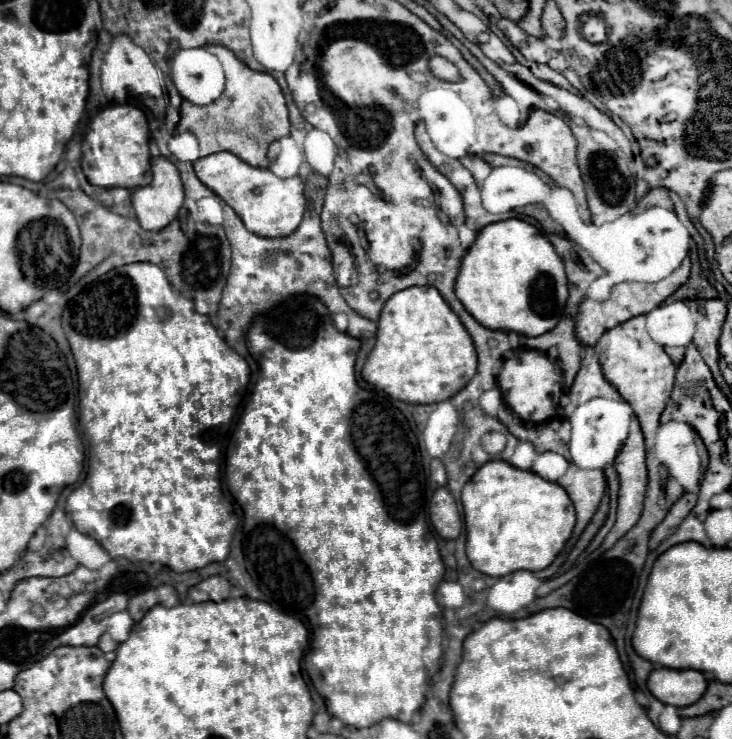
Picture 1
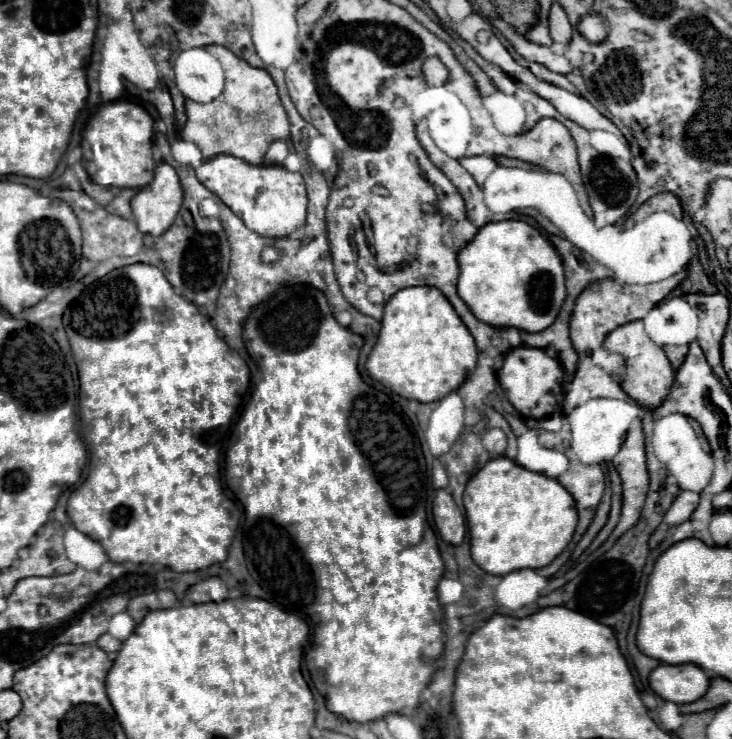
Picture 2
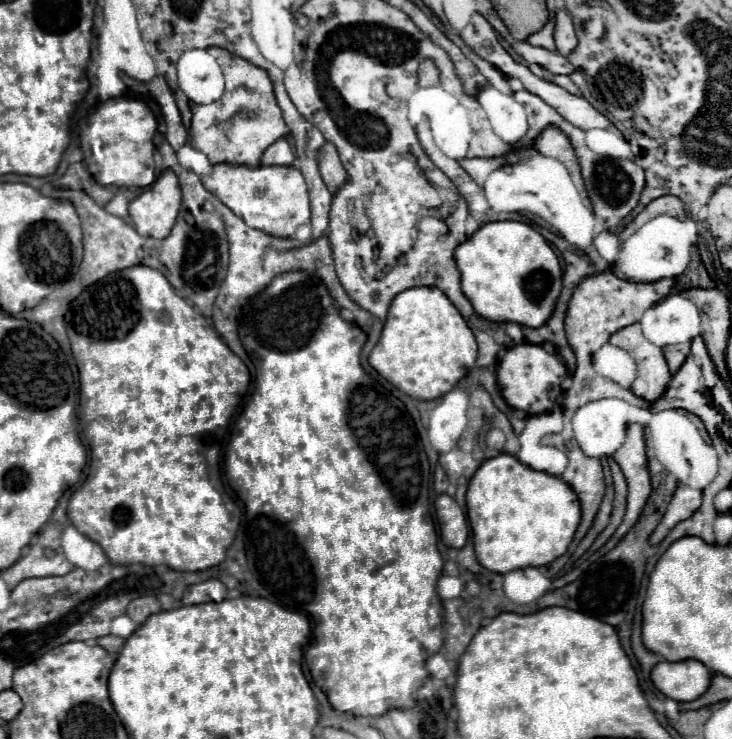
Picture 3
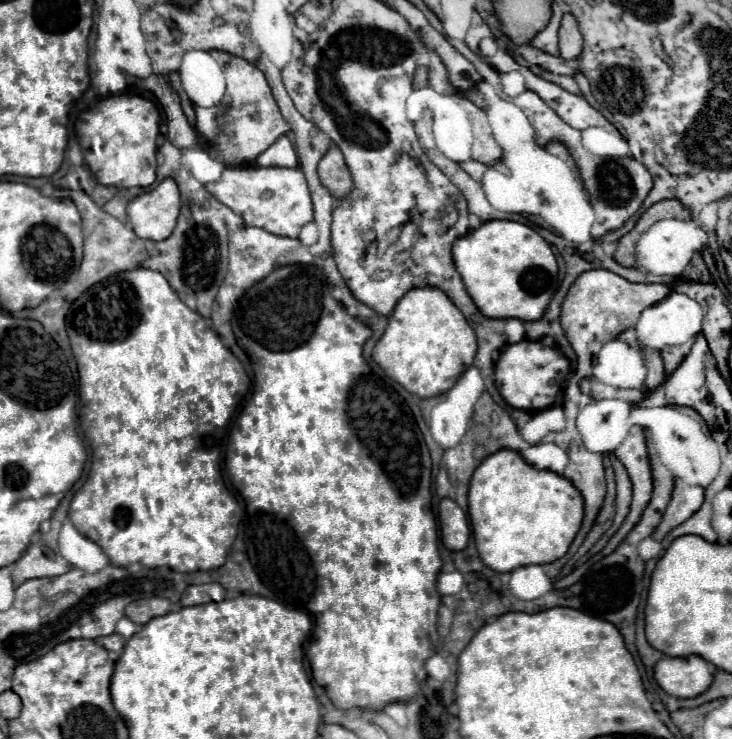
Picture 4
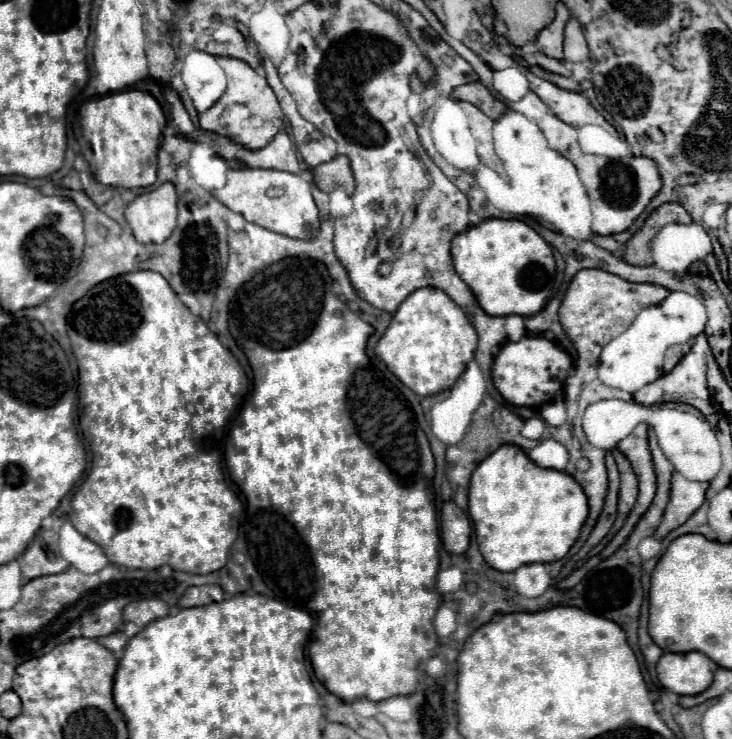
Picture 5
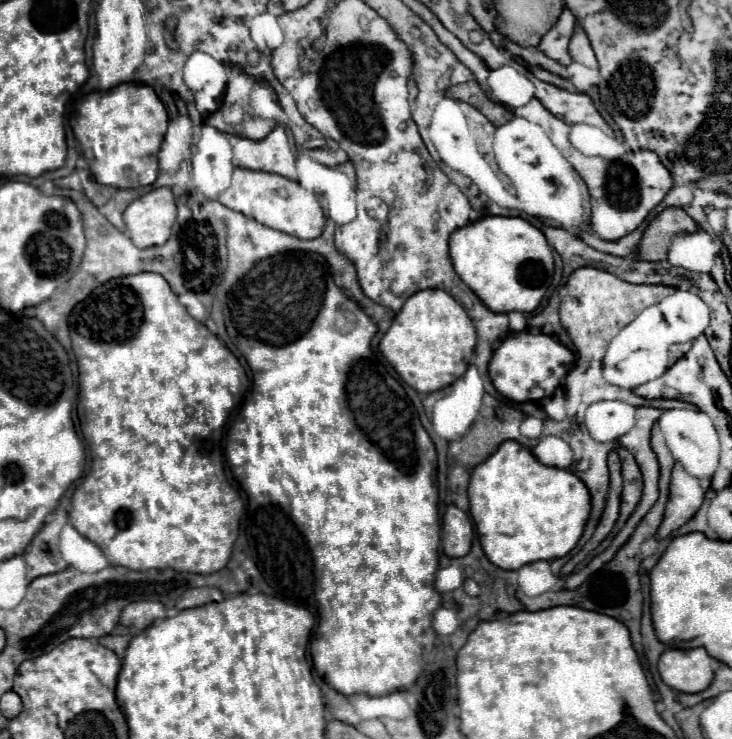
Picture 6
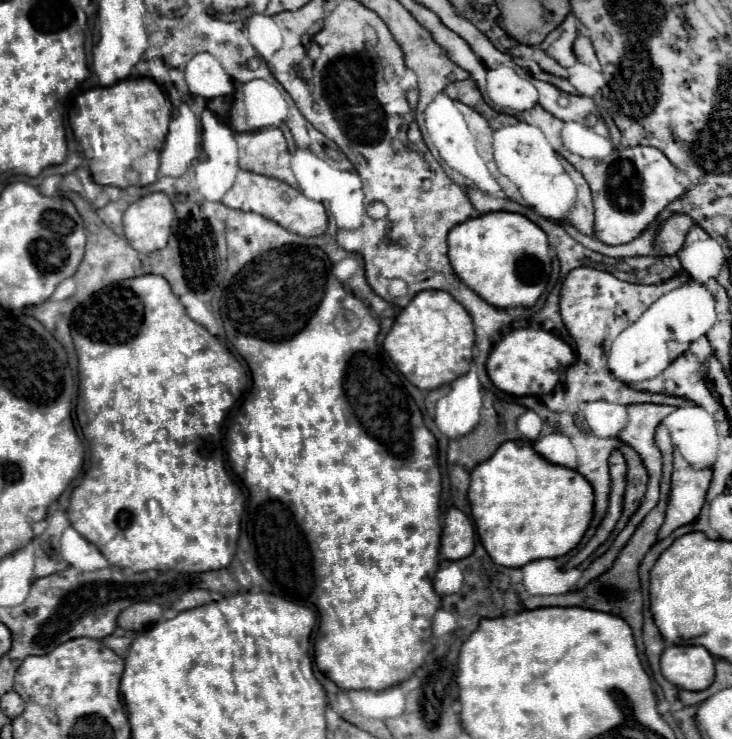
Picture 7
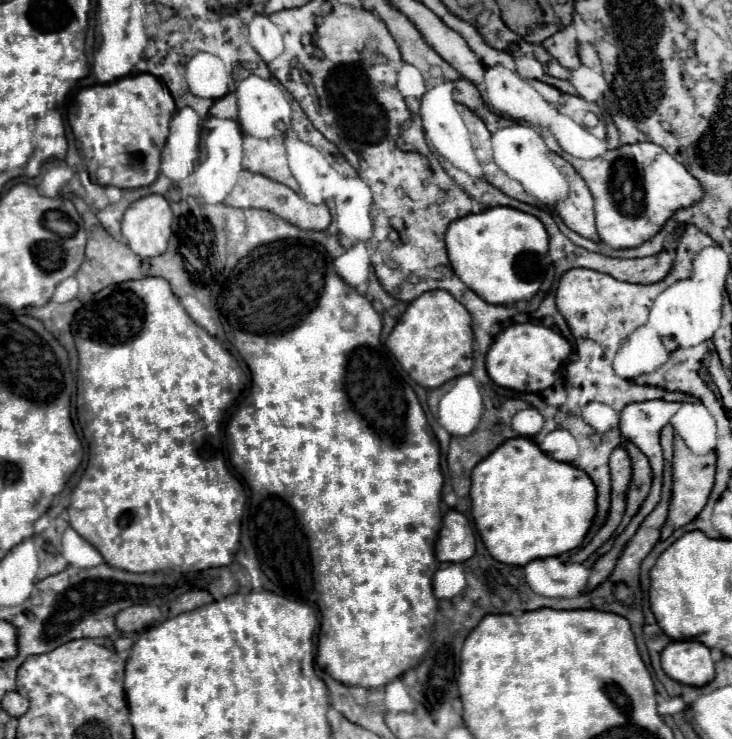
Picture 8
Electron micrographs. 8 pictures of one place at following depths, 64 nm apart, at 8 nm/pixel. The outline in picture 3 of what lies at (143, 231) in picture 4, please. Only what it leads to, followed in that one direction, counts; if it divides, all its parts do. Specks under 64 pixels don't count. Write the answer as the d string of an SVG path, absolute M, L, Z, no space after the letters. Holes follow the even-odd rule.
M162 170L156 182L130 202L130 218L142 236L166 238L176 222L182 192L176 174Z

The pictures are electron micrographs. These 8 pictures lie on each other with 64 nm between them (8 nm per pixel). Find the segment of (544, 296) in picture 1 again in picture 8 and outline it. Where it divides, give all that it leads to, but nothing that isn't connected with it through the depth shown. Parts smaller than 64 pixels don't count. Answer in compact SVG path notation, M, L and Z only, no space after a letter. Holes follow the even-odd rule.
M506 206L488 208L484 212L468 214L452 222L446 232L446 248L456 276L464 280L464 284L468 284L468 288L472 288L472 292L476 292L482 300L488 300L488 304L508 306L520 300L532 300L538 294L546 274L546 252L548 252L546 228L536 216L530 216L514 208Z

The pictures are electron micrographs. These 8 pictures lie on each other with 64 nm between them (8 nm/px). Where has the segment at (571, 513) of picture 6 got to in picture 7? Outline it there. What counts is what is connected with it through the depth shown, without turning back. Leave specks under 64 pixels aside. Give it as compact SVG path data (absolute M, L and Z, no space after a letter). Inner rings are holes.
M508 440L504 442L492 458L478 464L472 470L472 482L468 488L468 498L472 506L472 518L486 548L488 556L506 568L522 568L524 564L540 558L558 558L568 554L582 540L594 508L594 492L588 480L576 470L566 466L550 464L540 454L536 454L528 444Z

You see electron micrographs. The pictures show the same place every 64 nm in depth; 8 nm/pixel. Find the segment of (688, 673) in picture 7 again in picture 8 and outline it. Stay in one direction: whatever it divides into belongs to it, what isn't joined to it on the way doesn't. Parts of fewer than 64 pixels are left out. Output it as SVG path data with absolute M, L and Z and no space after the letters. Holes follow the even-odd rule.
M670 642L662 652L662 670L686 686L706 686L714 680L710 648L700 642Z

